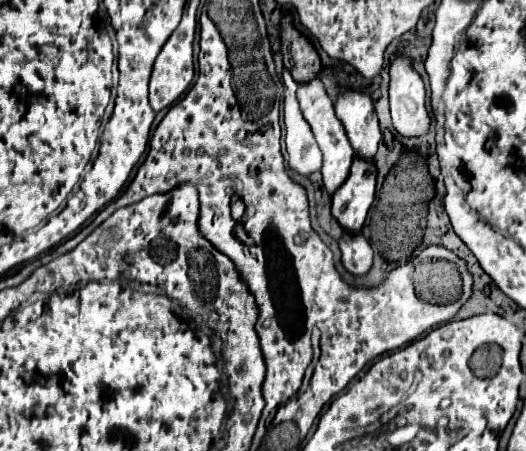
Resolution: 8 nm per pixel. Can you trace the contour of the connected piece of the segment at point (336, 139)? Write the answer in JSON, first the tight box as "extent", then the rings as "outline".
{"extent":[298,78,354,194],"outline":[[[314,78],[312,82],[306,82],[306,84],[298,84],[298,102],[300,102],[300,110],[302,110],[302,116],[304,120],[308,120],[310,128],[312,128],[312,134],[318,142],[318,148],[322,150],[322,182],[324,182],[324,188],[328,194],[334,194],[342,182],[348,178],[350,174],[350,166],[352,166],[352,160],[354,160],[354,152],[352,152],[352,146],[344,134],[344,128],[340,124],[340,120],[336,118],[334,114],[334,106],[332,106],[332,100],[328,98],[322,82],[318,78]]]}

